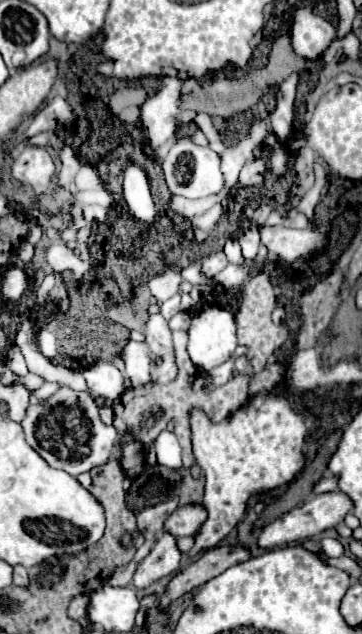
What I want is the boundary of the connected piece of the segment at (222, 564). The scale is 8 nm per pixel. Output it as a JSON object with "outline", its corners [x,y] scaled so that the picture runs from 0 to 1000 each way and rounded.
{"outline":[[[594,863],[566,869],[555,879],[544,879],[522,894],[500,897],[450,932],[434,961],[456,964],[478,948],[506,942],[517,932],[533,932],[539,926],[572,920],[577,913],[610,907],[638,891],[655,891],[666,885],[688,882],[688,869],[666,863]]]}

